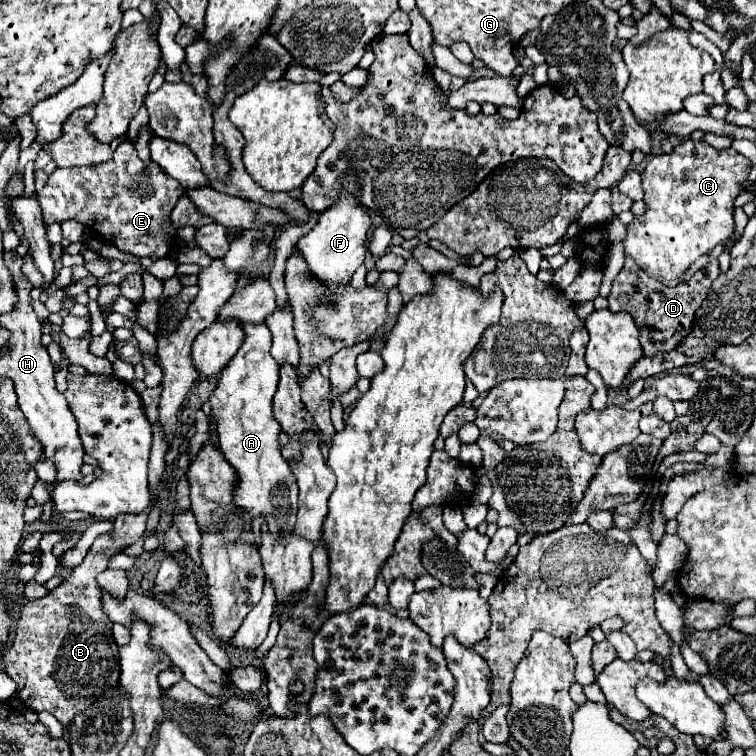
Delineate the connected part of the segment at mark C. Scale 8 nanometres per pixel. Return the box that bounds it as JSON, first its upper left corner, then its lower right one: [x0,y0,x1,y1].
[624,139,750,279]

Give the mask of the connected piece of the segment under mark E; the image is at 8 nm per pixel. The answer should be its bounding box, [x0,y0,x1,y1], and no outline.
[36,141,184,261]

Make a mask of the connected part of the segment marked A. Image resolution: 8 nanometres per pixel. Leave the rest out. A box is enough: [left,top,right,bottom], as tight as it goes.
[210,323,298,537]

